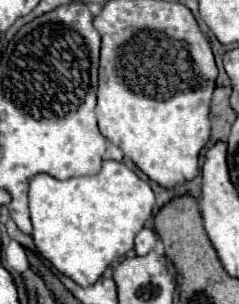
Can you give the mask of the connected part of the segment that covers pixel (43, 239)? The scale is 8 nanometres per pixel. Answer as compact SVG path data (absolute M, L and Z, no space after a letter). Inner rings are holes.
M105 160L93 176L55 180L37 174L29 182L29 210L37 252L79 286L95 284L107 266L133 250L133 240L151 216L153 190L123 162Z

